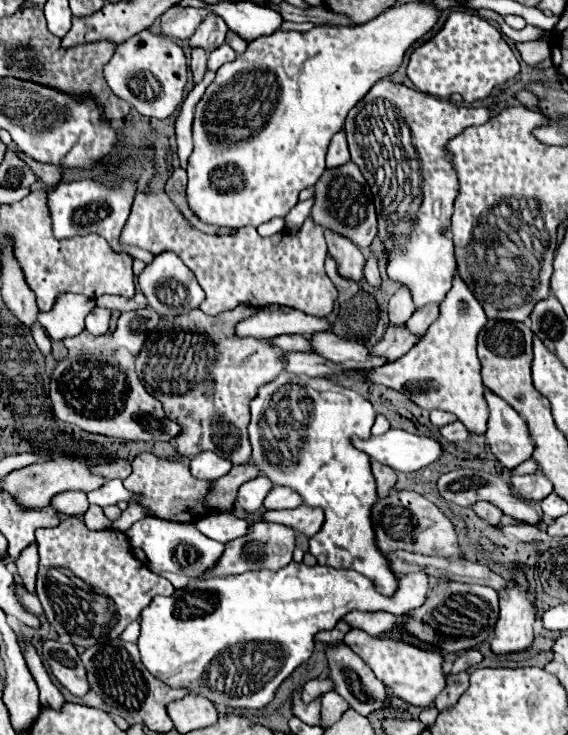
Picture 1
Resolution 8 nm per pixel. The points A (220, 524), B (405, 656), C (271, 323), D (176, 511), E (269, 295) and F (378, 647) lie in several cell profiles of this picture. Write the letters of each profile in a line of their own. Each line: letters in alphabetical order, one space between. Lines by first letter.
A
B F
C
D
E

